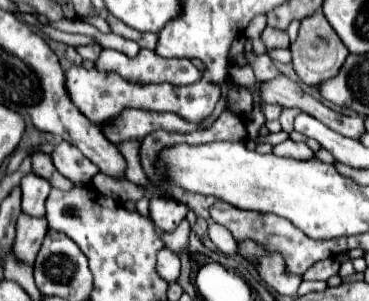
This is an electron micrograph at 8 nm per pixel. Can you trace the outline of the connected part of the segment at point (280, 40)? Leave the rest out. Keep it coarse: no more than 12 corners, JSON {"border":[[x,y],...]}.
{"border":[[266,27],[260,35],[266,51],[288,49],[286,31]]}

